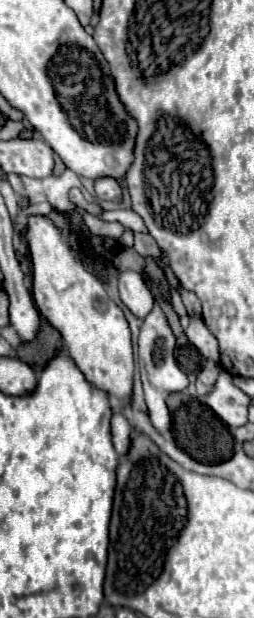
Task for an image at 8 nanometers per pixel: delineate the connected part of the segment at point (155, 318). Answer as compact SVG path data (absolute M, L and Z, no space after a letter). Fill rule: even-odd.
M155 302L151 314L147 316L147 320L141 326L141 334L139 334L139 366L141 366L141 382L143 382L143 390L145 390L145 402L149 408L149 418L151 424L157 432L167 432L169 430L169 418L171 412L165 404L167 396L171 392L181 392L183 386L189 384L187 374L179 370L177 362L175 362L175 336L165 320L165 314L161 312L159 304Z

